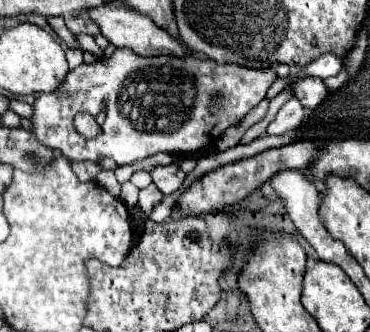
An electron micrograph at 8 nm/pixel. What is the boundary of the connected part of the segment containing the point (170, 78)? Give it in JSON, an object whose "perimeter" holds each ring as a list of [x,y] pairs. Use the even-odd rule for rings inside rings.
{"perimeter":[[[116,48],[110,58],[96,60],[94,64],[82,64],[76,70],[70,70],[64,86],[60,90],[54,90],[52,94],[40,94],[34,102],[34,116],[32,126],[36,138],[50,146],[60,150],[70,160],[92,160],[96,162],[100,156],[110,156],[116,160],[118,166],[134,164],[138,160],[144,160],[156,152],[178,152],[178,154],[194,154],[204,148],[208,148],[212,142],[216,142],[224,130],[238,124],[268,92],[268,88],[278,78],[274,68],[244,68],[236,64],[218,64],[206,58],[200,58],[198,54],[188,54],[186,58],[178,56],[138,56],[132,54],[132,50]],[[212,94],[222,94],[222,110],[212,114],[210,112],[210,98]],[[106,104],[106,120],[102,124],[102,136],[94,140],[84,140],[72,124],[72,118],[76,112],[84,110],[90,114],[98,114],[100,106]]]}

